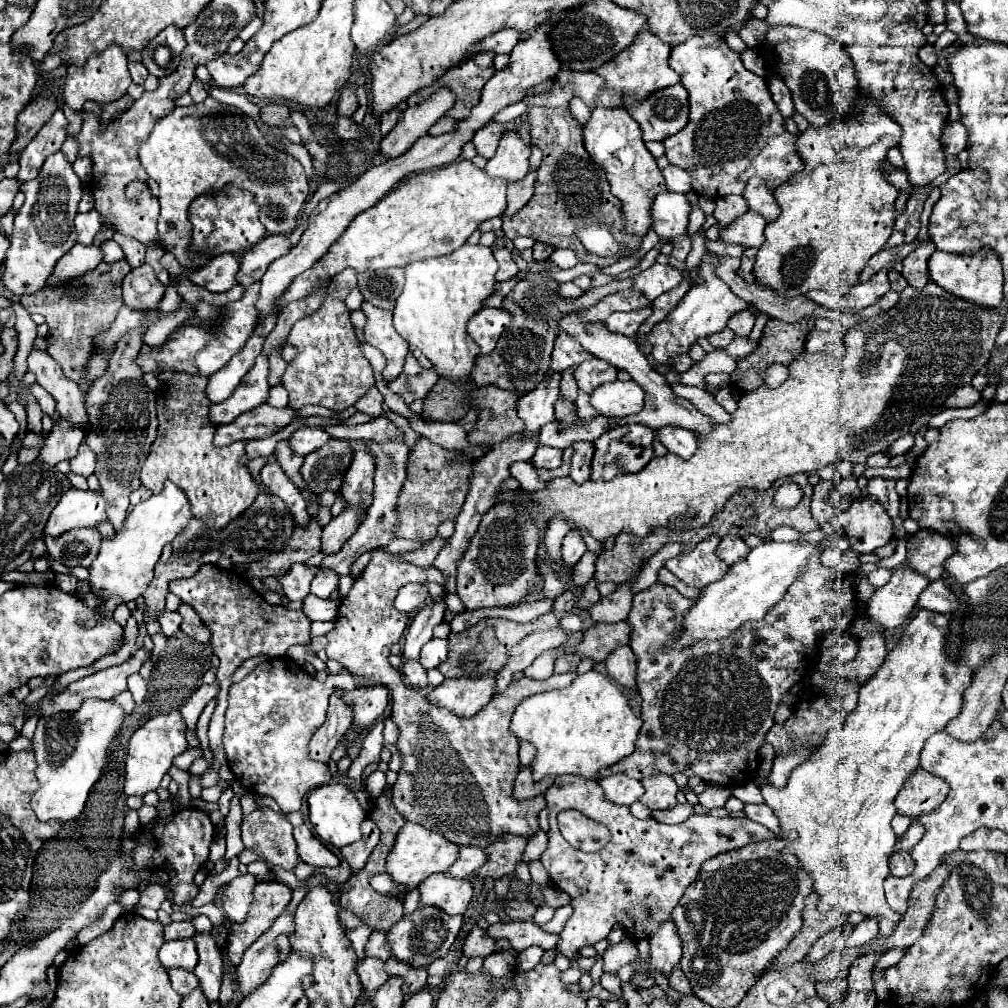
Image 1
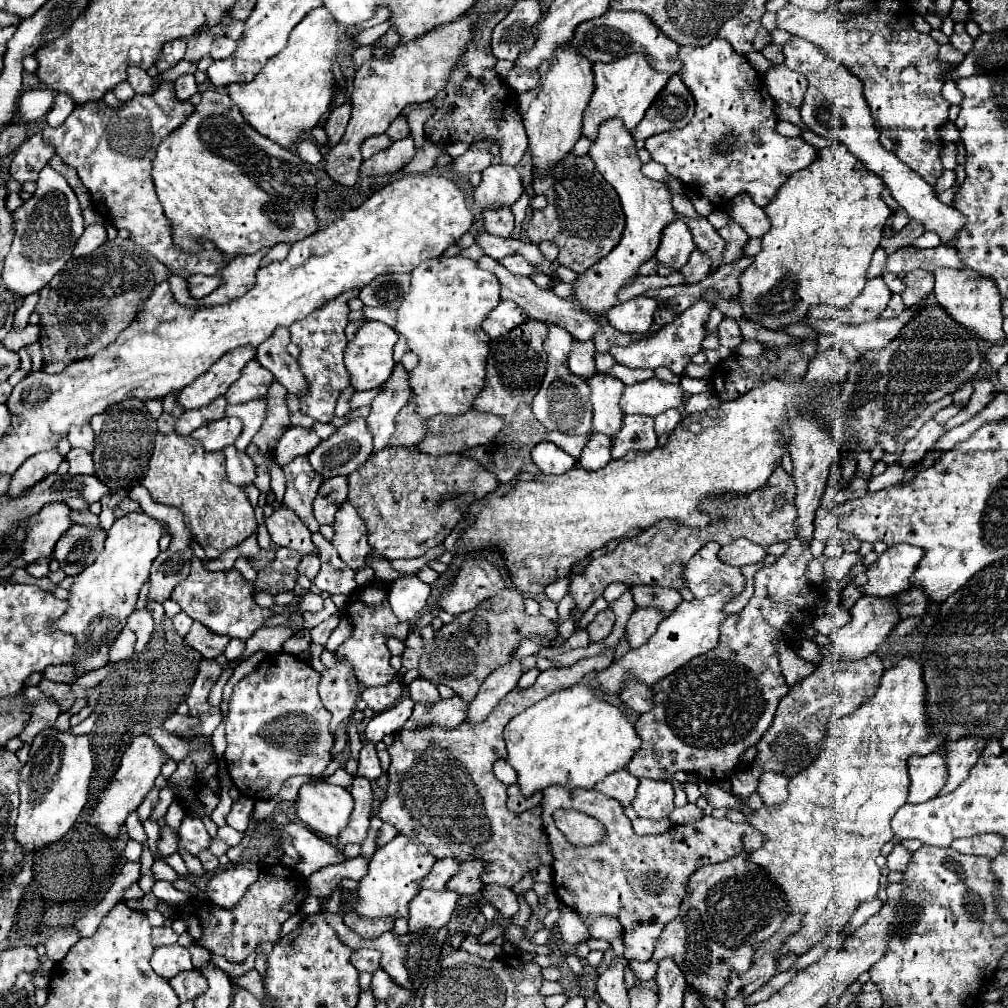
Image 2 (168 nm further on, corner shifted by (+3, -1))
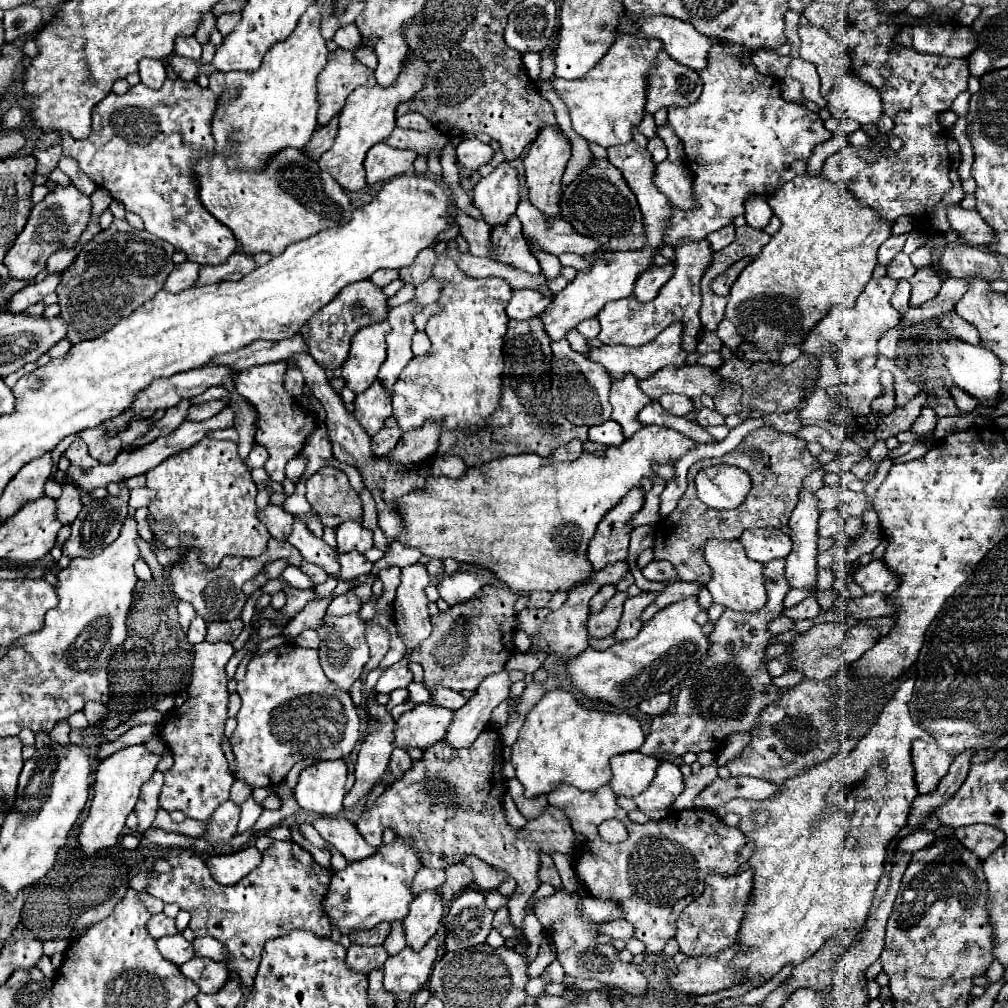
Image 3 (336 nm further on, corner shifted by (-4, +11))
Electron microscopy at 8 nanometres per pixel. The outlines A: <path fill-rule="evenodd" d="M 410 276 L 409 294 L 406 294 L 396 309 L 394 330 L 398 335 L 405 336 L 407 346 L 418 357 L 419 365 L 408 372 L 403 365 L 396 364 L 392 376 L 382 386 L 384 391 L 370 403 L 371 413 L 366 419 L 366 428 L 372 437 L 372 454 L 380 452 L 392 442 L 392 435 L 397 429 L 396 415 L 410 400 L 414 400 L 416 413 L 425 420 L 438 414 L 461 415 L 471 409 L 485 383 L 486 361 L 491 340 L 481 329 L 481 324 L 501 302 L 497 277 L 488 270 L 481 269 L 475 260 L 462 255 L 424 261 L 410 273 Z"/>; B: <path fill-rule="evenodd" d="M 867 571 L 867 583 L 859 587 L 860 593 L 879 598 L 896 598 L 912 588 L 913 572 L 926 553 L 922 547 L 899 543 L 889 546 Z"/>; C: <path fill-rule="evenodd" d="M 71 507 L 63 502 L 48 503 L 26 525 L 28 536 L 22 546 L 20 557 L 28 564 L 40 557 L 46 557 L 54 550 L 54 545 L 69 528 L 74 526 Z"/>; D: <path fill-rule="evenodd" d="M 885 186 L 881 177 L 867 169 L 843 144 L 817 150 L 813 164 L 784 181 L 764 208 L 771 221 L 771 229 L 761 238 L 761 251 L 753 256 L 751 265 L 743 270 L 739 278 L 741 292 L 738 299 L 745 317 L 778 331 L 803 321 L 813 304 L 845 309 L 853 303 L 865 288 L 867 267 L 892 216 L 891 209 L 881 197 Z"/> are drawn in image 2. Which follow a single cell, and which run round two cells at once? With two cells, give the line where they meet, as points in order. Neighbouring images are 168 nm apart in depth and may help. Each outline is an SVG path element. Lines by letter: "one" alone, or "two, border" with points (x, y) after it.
A: two, border (408, 372), (407, 381), (412, 399)
B: one
C: one
D: one

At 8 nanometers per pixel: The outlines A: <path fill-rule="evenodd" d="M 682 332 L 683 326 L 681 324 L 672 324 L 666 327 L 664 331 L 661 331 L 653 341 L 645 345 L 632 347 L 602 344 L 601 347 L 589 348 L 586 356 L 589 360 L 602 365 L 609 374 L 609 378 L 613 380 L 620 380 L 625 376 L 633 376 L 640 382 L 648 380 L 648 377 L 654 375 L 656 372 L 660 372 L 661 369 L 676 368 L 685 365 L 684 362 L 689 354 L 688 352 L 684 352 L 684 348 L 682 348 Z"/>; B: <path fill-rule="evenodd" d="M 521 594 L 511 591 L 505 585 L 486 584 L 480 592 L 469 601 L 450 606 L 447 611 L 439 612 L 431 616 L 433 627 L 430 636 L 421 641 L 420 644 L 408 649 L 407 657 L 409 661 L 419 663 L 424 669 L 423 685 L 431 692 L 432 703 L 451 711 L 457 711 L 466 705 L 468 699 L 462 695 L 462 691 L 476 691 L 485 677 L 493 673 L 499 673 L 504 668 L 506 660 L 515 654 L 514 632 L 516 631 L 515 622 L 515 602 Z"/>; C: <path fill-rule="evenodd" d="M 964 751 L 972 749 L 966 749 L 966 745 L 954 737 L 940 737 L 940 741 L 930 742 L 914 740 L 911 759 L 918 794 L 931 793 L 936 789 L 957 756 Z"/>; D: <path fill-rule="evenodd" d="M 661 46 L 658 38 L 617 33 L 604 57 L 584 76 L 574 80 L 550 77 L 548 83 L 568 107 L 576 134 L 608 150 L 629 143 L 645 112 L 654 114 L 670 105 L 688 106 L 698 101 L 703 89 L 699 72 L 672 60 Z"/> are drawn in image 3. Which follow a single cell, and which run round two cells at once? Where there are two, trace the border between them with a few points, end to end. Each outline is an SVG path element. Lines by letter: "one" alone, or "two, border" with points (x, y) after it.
A: one
B: two, border (430, 691), (434, 687), (444, 686), (460, 692)
C: one
D: two, border (661, 50), (655, 55), (653, 64), (644, 73), (646, 75), (645, 111)

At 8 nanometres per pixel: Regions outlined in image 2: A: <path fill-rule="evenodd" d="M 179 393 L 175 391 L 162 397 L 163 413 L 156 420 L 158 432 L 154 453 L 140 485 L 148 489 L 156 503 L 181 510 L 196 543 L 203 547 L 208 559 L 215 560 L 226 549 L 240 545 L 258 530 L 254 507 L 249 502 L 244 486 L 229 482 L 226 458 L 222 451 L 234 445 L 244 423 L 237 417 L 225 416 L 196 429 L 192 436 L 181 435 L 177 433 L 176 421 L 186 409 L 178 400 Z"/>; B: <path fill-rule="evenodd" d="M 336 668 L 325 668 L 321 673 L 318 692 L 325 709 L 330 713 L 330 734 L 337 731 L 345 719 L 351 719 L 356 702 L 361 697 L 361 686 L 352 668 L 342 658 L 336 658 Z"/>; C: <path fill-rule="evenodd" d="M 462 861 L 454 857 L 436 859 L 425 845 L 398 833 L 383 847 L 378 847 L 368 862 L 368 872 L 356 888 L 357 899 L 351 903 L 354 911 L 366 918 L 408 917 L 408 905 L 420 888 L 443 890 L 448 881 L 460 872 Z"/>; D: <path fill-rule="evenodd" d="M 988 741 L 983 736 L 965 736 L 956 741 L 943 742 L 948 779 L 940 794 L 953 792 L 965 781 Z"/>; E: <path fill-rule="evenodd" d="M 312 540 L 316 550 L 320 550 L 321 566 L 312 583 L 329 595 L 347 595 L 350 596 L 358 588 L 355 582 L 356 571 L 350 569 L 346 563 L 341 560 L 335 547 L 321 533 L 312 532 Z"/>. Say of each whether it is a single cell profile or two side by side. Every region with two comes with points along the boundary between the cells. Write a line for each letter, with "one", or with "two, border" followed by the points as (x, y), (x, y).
A: two, border (192, 436), (201, 441), (202, 447), (206, 451), (221, 450)
B: one
C: two, border (438, 860), (421, 881), (421, 887)
D: one
E: one

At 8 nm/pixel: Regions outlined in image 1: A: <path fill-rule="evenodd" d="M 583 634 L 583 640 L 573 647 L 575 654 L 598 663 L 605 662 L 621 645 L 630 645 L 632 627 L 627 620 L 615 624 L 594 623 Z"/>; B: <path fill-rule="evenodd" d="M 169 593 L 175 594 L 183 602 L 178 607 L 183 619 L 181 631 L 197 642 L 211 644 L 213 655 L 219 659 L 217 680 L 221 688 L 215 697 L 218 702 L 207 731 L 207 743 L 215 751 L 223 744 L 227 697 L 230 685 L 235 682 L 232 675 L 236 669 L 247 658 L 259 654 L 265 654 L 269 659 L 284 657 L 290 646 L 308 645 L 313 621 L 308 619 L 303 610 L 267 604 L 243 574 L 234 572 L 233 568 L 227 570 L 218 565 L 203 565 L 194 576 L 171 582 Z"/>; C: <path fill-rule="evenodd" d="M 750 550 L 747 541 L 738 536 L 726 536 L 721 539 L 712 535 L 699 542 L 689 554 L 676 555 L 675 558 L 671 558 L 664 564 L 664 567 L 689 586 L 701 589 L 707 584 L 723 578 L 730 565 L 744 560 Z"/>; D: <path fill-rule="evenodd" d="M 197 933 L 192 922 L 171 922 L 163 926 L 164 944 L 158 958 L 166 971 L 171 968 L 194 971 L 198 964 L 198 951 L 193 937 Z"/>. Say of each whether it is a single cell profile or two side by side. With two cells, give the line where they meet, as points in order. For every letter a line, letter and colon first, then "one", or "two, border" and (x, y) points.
A: one
B: two, border (182, 603), (187, 603), (201, 619), (210, 633), (211, 643)
C: two, border (721, 539), (714, 552), (728, 567)
D: two, border (192, 938), (187, 937), (165, 941)

